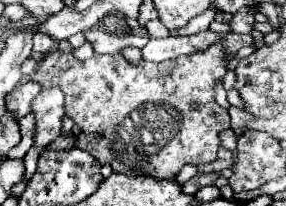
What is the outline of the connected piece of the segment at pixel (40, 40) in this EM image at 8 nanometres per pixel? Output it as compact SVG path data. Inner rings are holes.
M37 33L35 37L33 37L33 51L37 51L37 53L47 53L47 51L51 51L55 47L55 41L51 39L51 37L45 37L45 33Z

